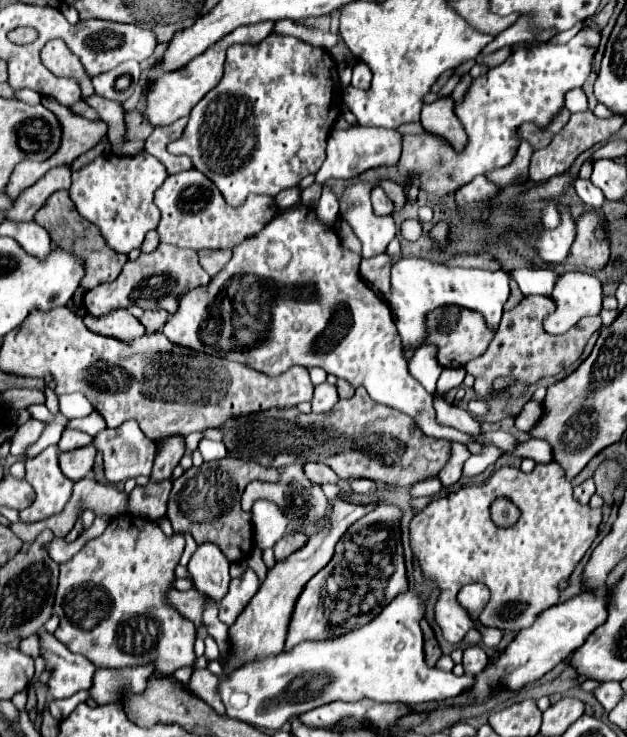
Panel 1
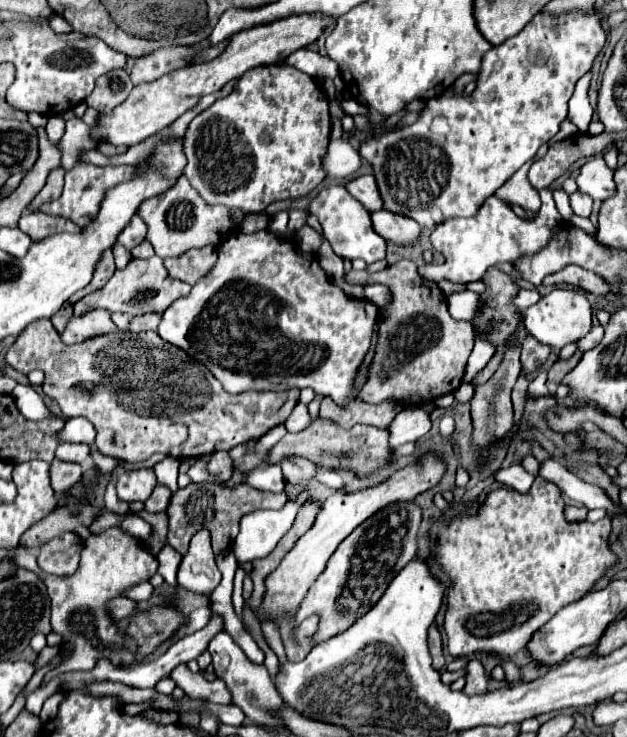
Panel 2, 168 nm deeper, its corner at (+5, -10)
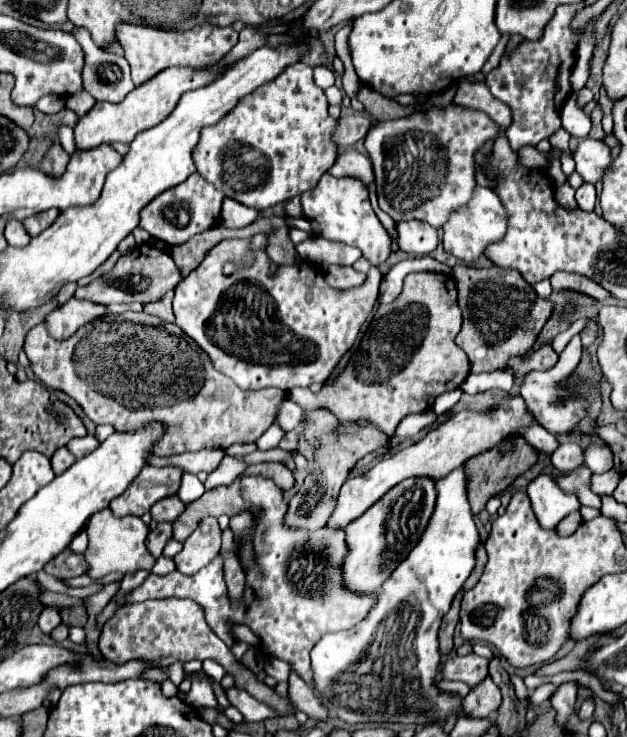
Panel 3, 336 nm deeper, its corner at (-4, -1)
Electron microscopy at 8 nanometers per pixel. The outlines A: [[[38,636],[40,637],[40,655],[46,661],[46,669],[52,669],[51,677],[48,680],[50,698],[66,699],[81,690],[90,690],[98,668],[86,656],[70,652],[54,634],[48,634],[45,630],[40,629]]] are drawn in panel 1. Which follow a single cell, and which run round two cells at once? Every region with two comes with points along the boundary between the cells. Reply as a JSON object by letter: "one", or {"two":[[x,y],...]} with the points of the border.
{"A":"one"}

